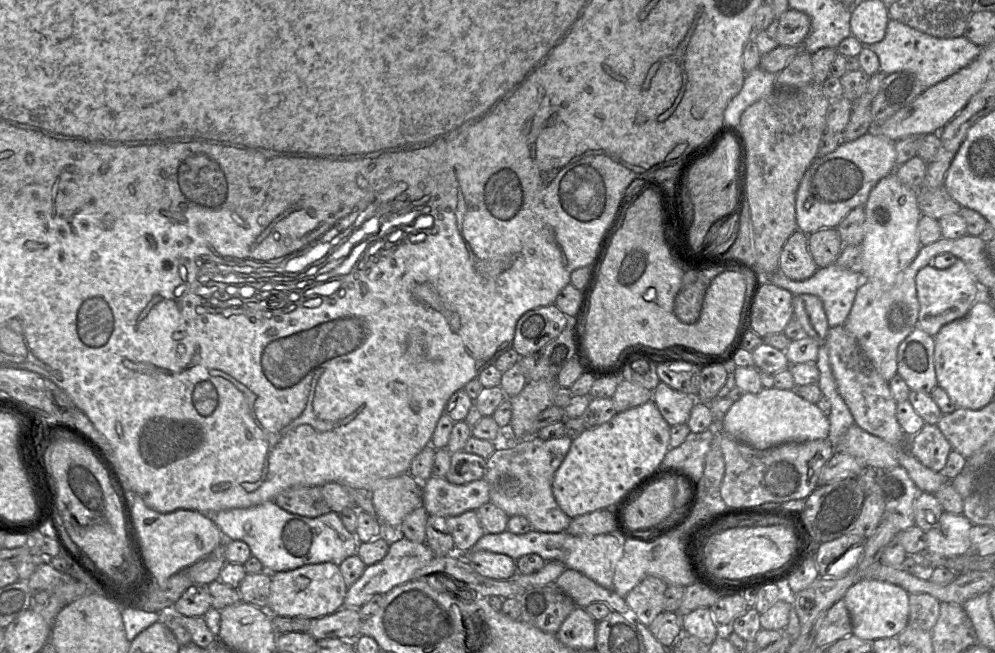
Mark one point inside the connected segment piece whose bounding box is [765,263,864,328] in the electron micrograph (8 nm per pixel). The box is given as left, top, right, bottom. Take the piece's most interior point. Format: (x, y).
(836, 287)

